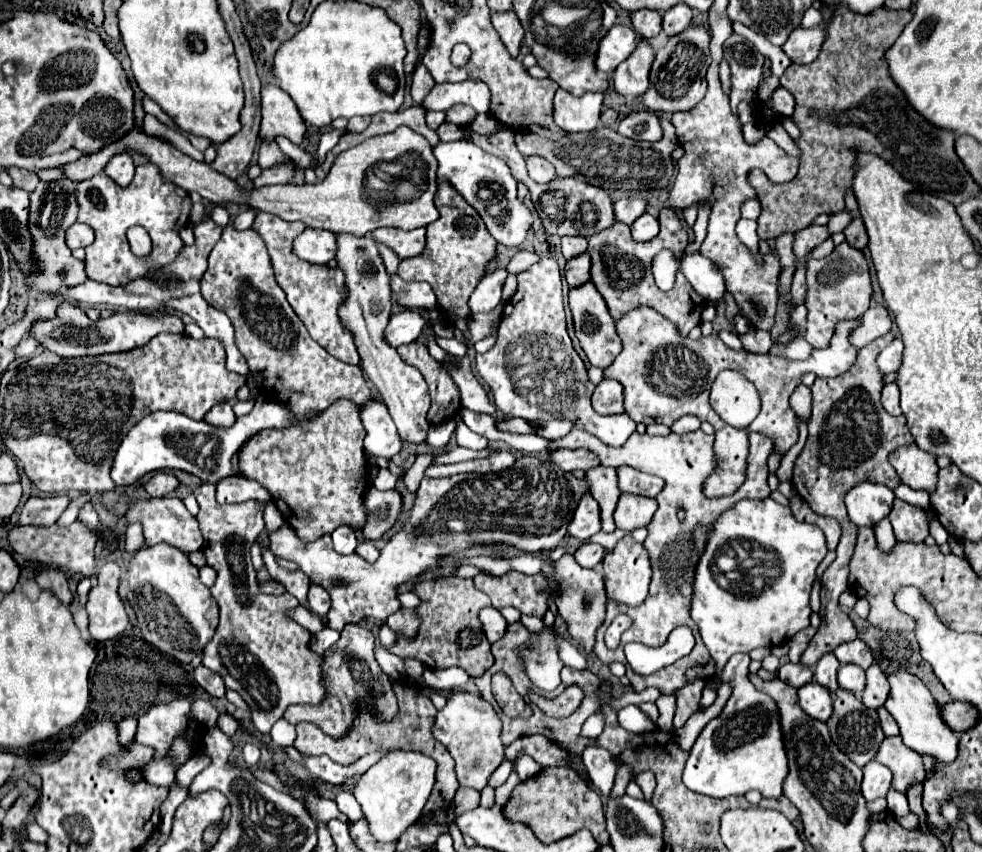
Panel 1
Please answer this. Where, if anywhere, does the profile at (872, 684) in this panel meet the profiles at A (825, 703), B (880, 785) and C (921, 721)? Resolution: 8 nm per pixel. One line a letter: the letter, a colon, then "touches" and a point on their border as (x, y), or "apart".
A: apart
B: apart
C: touches (890, 687)

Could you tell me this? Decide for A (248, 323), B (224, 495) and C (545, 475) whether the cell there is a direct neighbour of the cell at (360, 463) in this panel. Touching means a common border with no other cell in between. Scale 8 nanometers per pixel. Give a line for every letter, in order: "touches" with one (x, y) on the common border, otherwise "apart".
A: touches (340, 399)
B: touches (258, 482)
C: touches (300, 537)

